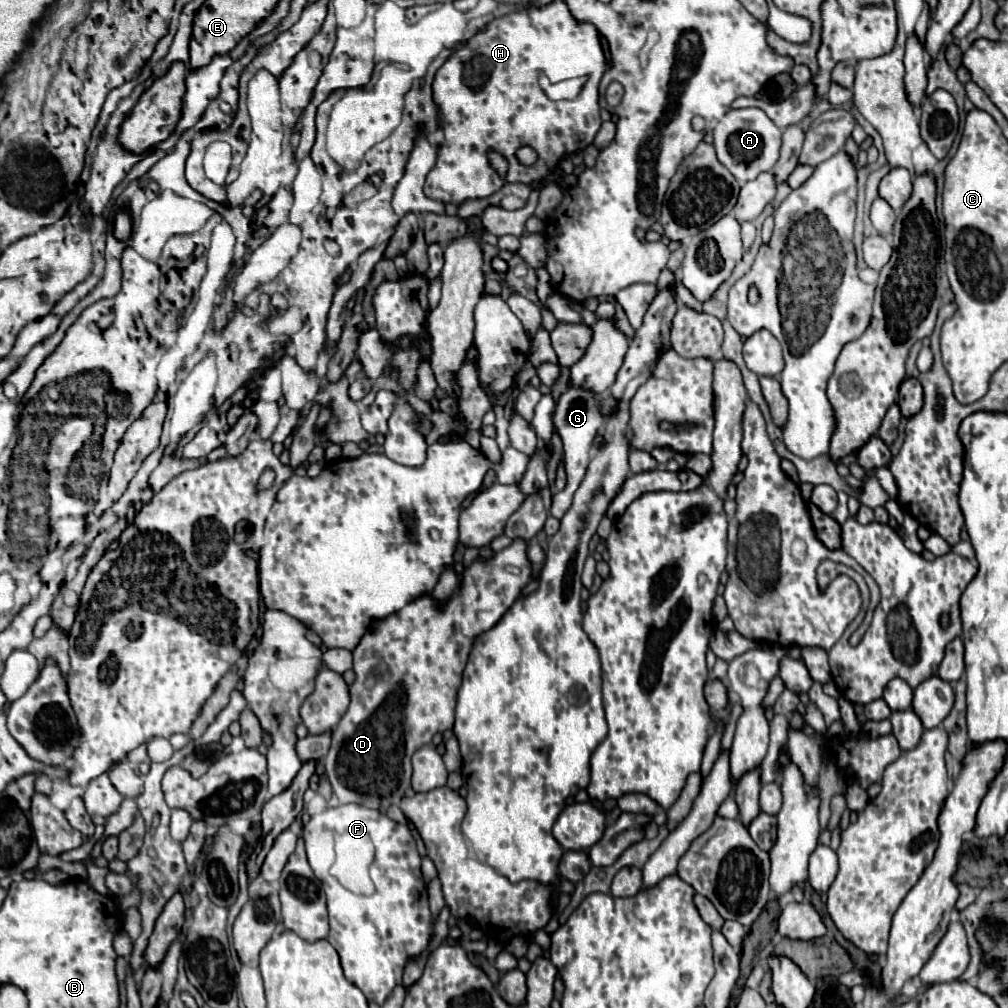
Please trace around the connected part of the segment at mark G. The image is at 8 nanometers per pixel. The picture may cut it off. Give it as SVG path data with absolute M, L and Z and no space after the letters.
M569 388L559 398L559 404L557 404L555 416L553 416L553 424L557 426L557 430L559 430L561 438L563 438L563 458L565 458L565 470L567 470L567 484L565 484L565 488L561 492L557 492L553 496L551 516L563 518L563 514L571 506L575 490L579 488L579 484L581 484L581 480L585 476L585 470L587 470L587 464L589 464L589 450L593 446L593 438L595 438L597 430L603 424L603 416L601 416L597 400L595 400L595 396L591 392L585 392L585 390L579 390L579 388Z

